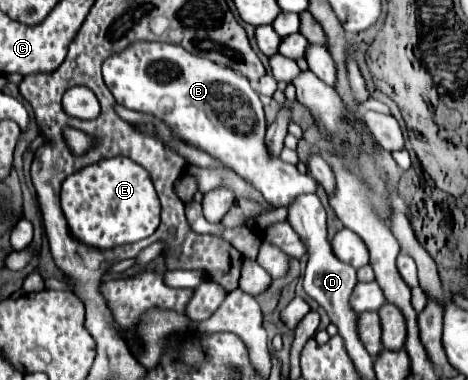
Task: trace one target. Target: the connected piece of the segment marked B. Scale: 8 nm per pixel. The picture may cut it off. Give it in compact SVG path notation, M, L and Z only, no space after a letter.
M135 42L127 50L111 56L103 64L103 78L111 94L115 96L117 104L159 116L161 122L171 126L179 138L193 144L195 148L209 152L223 164L227 164L235 174L239 174L243 180L247 180L251 186L255 186L263 198L271 206L289 206L297 196L301 194L315 194L317 182L309 174L301 174L297 166L279 162L279 158L271 158L267 154L267 148L263 146L263 134L265 134L265 116L263 116L263 104L259 96L249 86L249 80L241 76L239 72L231 68L221 68L219 64L189 54L183 46L177 44L161 44L161 42Z

